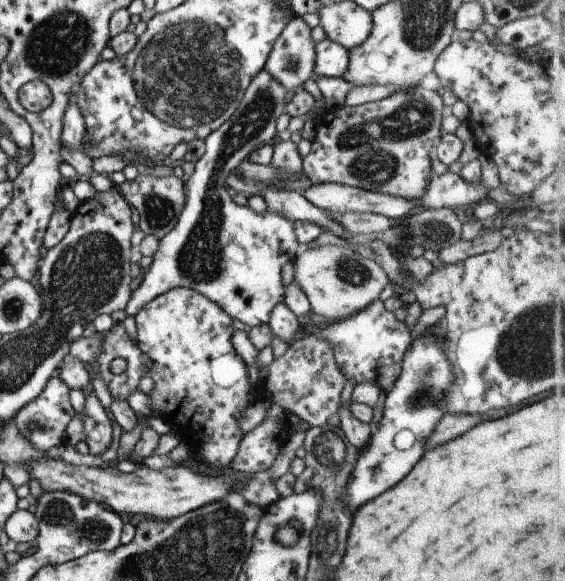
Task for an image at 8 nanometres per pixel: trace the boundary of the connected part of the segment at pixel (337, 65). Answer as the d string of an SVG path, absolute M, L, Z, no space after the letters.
M329 38L316 42L315 52L315 73L320 76L341 77L349 66L349 51Z

